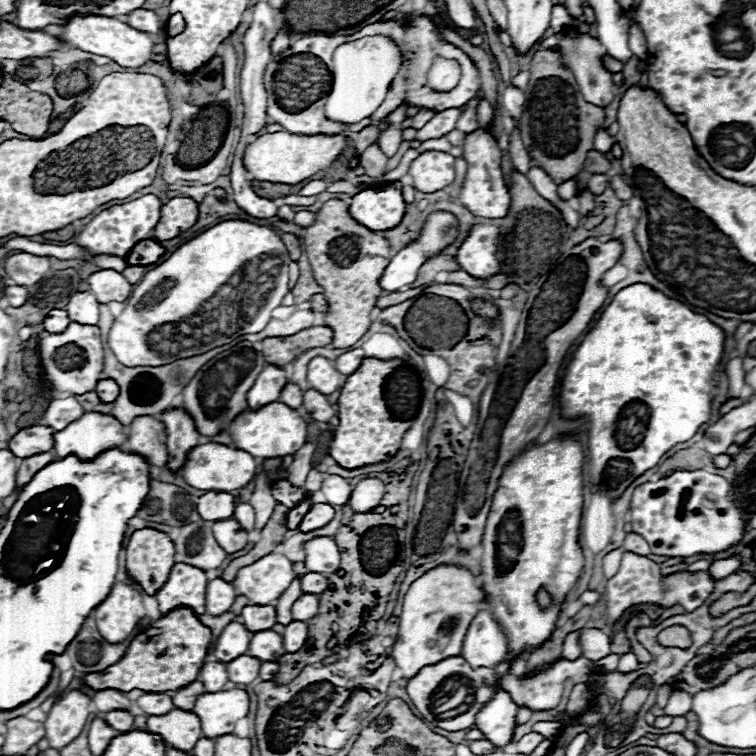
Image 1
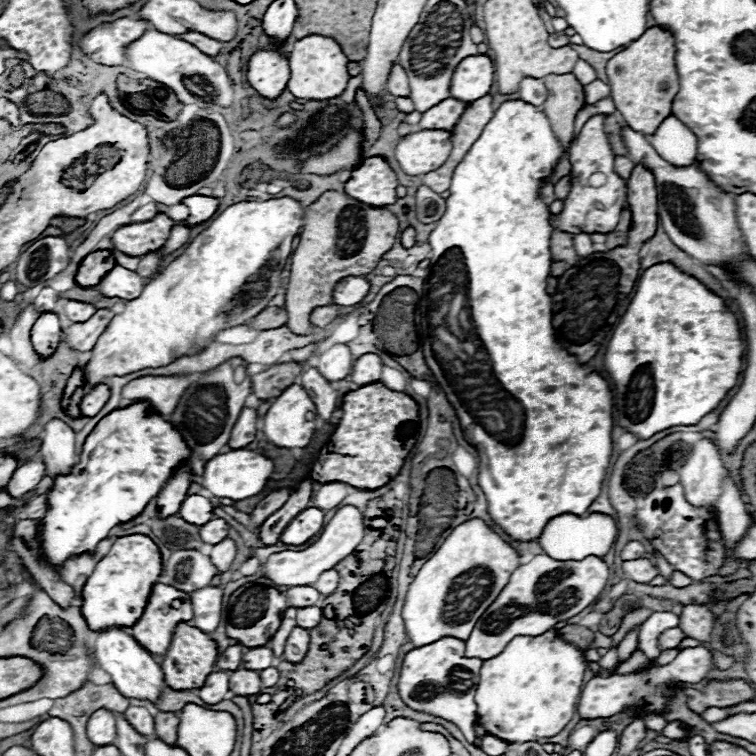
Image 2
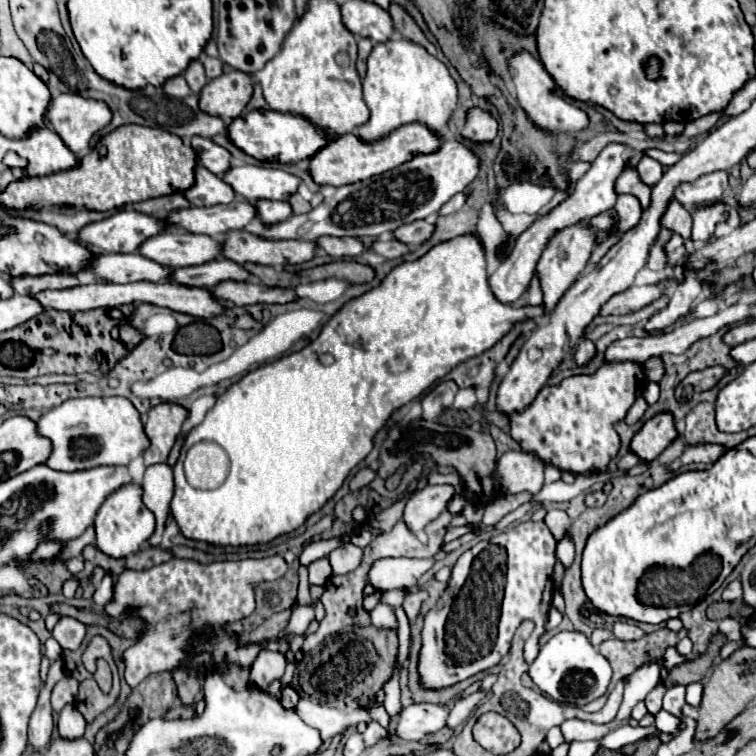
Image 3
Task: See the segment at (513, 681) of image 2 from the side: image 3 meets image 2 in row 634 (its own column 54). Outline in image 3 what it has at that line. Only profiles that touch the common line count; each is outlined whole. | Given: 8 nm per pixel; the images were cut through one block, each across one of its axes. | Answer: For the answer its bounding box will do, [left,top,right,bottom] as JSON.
[28,542,64,562]

